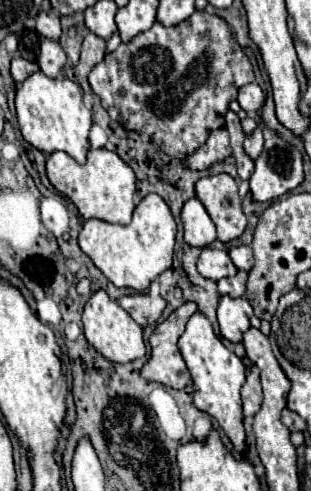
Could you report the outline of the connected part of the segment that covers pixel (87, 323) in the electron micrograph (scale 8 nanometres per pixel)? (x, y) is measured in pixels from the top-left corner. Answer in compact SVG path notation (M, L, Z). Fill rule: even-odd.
M97 290L85 304L83 310L83 326L85 326L85 338L89 344L101 352L107 360L115 362L131 362L135 358L145 356L145 342L143 342L143 330L141 326L117 304L117 300L111 300L105 290Z

